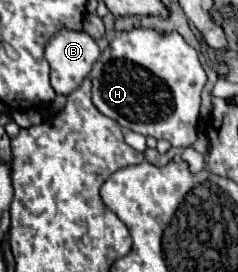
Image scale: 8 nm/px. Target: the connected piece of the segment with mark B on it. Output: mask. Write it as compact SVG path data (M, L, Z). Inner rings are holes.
M62 27L46 43L46 59L50 63L50 83L54 91L62 95L74 91L90 73L98 57L100 49L86 31Z

